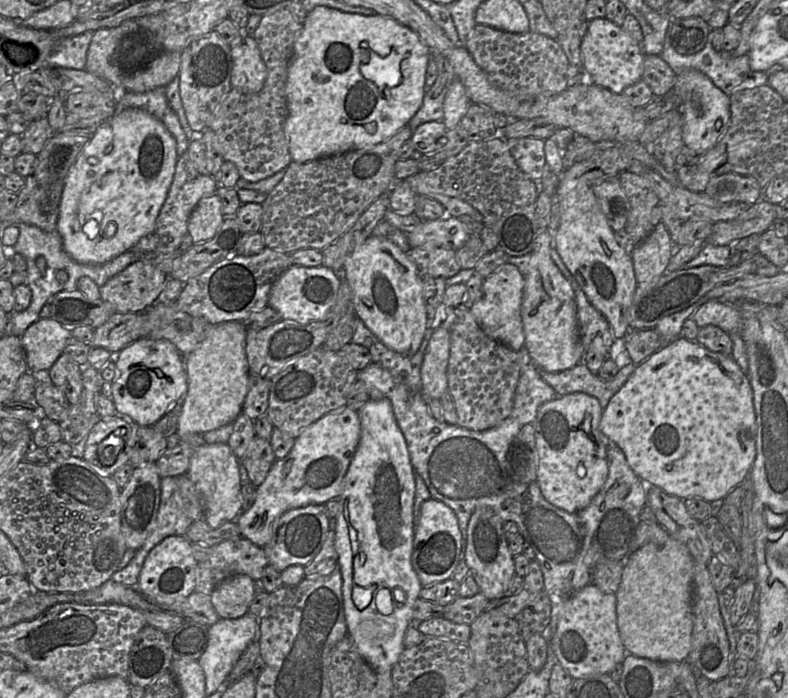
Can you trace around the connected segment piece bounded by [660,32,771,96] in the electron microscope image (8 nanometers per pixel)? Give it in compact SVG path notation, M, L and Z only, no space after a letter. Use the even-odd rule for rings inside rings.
M666 32L664 46L660 56L676 75L685 70L698 70L706 75L716 87L728 96L744 89L751 89L767 84L768 78L771 74L765 71L753 71L749 65L748 55L734 56L732 51L715 50L712 43L708 40L708 37L702 50L691 55L680 55L672 47L671 41L668 39Z

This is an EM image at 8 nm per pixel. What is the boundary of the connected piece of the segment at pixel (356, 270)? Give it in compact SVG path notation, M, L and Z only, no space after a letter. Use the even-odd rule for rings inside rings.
M371 235L347 257L342 278L352 290L355 315L381 342L402 355L419 350L428 327L423 279L404 251L384 237Z

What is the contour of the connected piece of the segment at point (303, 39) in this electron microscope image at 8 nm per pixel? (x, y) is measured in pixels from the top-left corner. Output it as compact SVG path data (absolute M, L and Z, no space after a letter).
M326 6L308 12L288 67L285 134L292 161L306 163L382 143L407 125L422 105L430 49L394 19L346 13Z

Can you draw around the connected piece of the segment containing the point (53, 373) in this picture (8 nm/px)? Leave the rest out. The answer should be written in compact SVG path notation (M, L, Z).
M62 353L49 370L51 382L63 391L70 405L79 402L82 390L82 366Z

